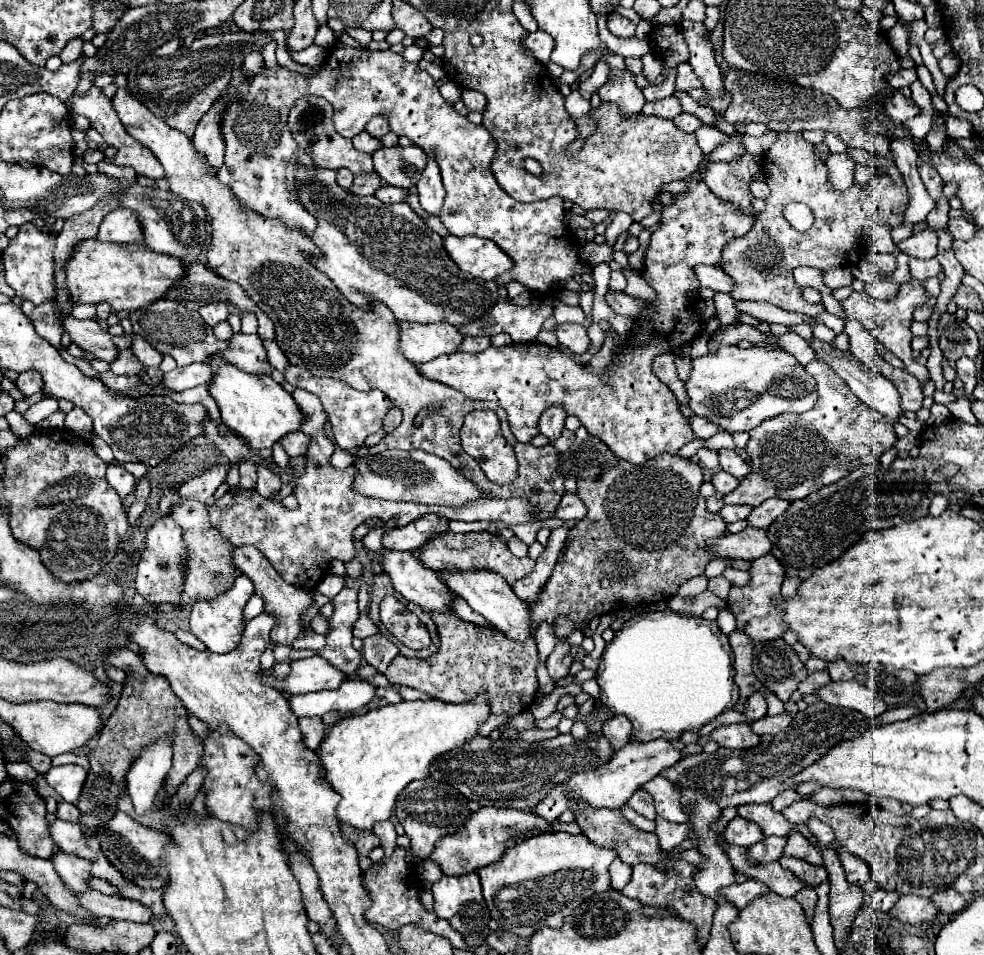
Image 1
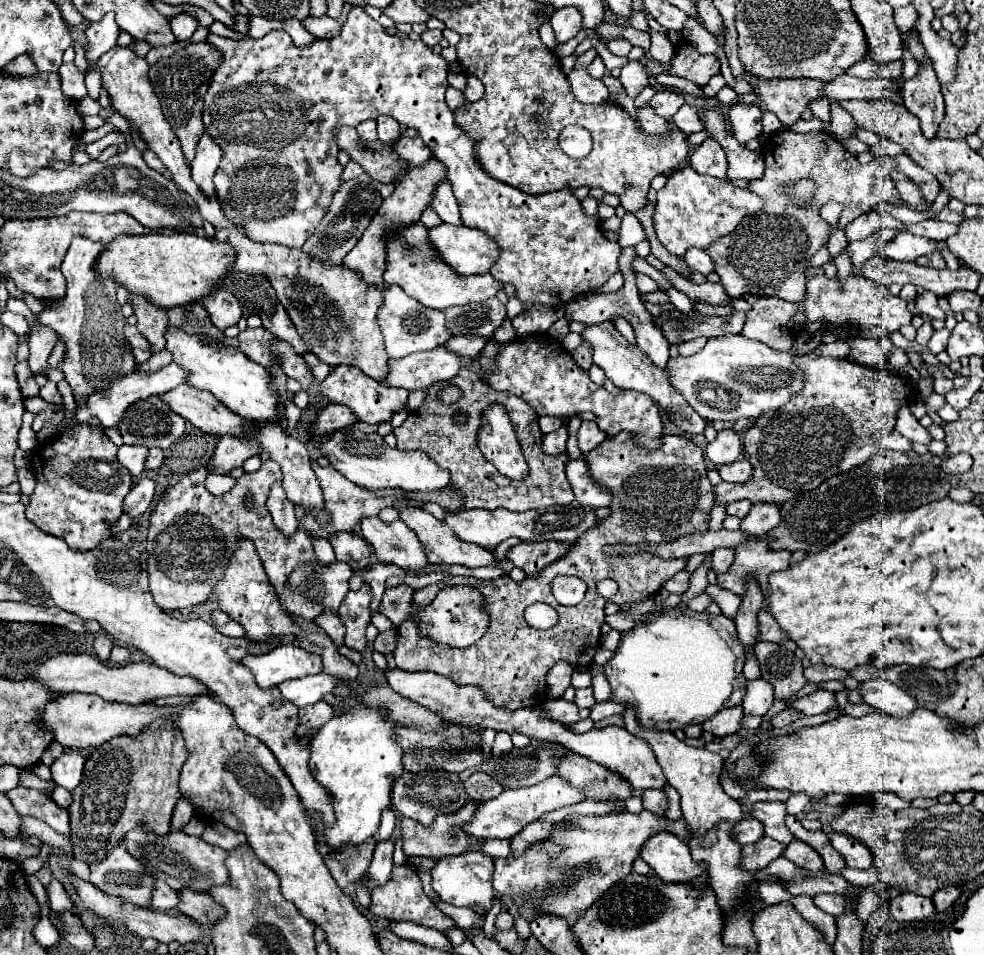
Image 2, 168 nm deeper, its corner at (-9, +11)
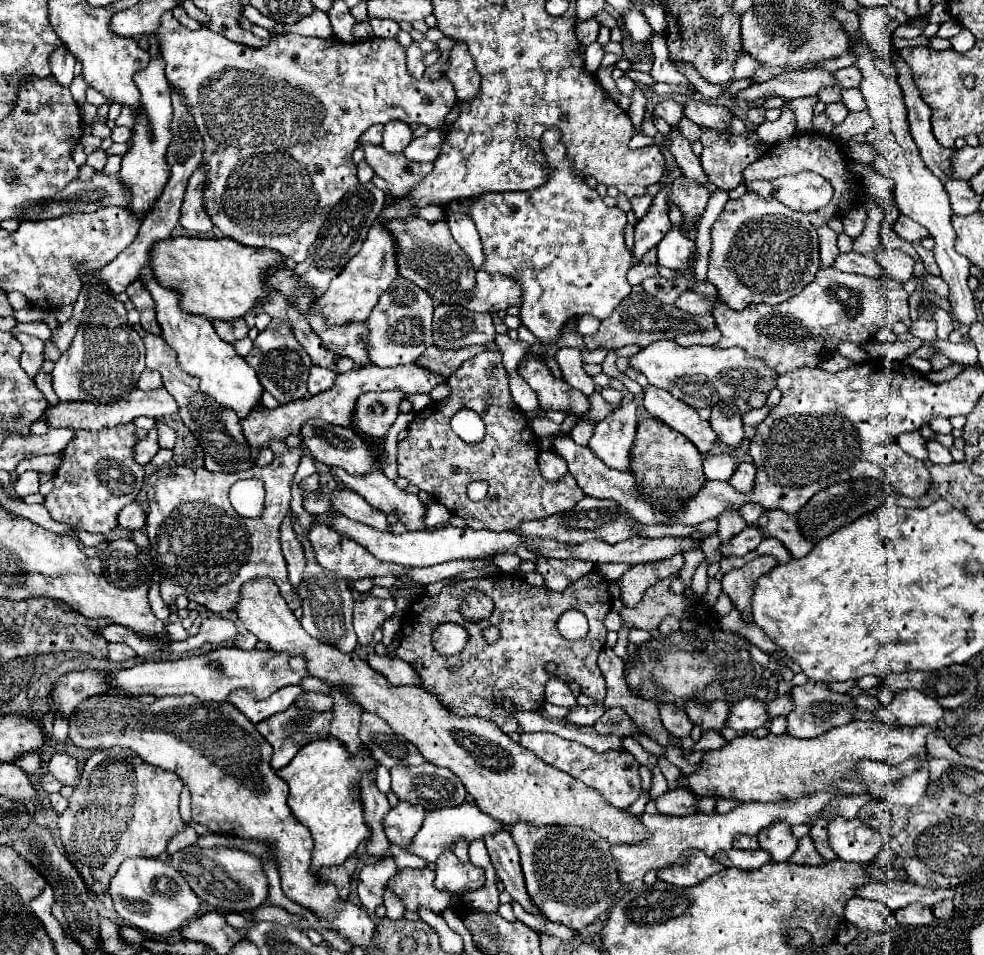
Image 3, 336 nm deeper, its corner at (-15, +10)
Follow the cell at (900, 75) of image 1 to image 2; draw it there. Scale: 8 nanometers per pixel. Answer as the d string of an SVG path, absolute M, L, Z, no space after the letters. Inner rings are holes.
M869 59L857 61L857 65L849 67L845 75L861 77L861 79L895 79L903 73L903 61L891 61L891 63L875 63Z

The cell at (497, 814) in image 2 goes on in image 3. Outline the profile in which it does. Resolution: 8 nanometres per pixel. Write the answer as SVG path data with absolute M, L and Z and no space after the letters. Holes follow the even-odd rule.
M465 802L465 804L453 806L453 808L433 810L433 812L425 818L425 822L423 822L423 826L421 826L421 830L419 830L419 836L415 836L415 846L411 846L409 852L417 854L417 856L421 856L421 858L425 858L425 860L435 862L441 852L453 850L453 846L455 846L455 842L457 842L459 838L463 838L463 840L467 840L467 844L471 844L473 840L479 840L479 838L483 840L485 836L493 836L493 834L501 832L503 828L505 828L505 826L503 826L501 822L493 820L489 814L485 814L483 810L479 810L479 806L477 806L475 802L473 802L473 804Z

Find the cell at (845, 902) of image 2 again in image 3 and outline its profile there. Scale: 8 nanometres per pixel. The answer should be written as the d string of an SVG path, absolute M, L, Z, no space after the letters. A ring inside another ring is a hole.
M849 898L845 904L845 920L853 922L861 930L871 930L871 932L891 932L897 928L895 914L887 910L887 906L873 902L873 900L863 900L863 898Z

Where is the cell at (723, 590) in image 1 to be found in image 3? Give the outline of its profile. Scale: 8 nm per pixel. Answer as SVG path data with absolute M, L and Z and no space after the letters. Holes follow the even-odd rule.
M737 510L723 512L723 514L719 516L719 530L717 530L717 534L719 534L721 542L729 542L729 540L731 540L735 534L739 534L743 528L747 528L747 524L745 524L745 520L739 516Z

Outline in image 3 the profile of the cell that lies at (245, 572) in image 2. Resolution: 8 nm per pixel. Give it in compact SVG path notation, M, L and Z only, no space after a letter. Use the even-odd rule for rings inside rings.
M271 578L245 582L239 592L235 614L237 620L261 642L267 642L271 650L303 654L307 658L307 668L311 668L311 676L341 686L367 712L377 714L397 734L415 744L431 764L449 768L465 784L475 802L479 802L479 808L491 818L507 826L517 822L527 822L537 828L579 826L593 830L611 844L631 844L647 838L647 830L635 816L613 808L597 790L591 790L573 776L541 762L531 750L525 750L519 742L513 742L509 734L499 730L495 722L479 716L459 718L459 714L443 708L443 704L427 690L417 686L395 688L355 652L345 654L339 648L309 636L283 602L283 596Z

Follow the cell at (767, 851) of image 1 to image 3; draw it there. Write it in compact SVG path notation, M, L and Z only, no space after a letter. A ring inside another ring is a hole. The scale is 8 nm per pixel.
M727 850L727 852L719 852L713 856L719 864L723 864L725 868L739 868L739 870L757 870L763 864L771 862L771 854L767 854L767 850Z

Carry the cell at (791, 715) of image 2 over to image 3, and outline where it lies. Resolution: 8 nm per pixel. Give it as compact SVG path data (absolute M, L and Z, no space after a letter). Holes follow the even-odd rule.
M809 680L803 686L795 686L795 708L793 712L787 716L787 734L797 736L797 738L813 738L817 734L823 734L835 726L843 726L847 722L851 722L851 714L855 710L855 706L851 704L851 696L849 694L837 694L831 692L827 688L827 684L823 682L813 682ZM809 688L817 688L817 692L809 692Z

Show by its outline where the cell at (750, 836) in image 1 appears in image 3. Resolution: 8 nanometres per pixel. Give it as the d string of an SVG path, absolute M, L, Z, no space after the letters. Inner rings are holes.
M739 834L733 838L733 848L759 848L759 842L757 842L757 836L745 836L745 834Z

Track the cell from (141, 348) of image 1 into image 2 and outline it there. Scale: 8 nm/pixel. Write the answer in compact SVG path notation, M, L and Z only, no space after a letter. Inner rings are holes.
M131 293L131 303L137 317L137 329L147 337L153 347L153 353L165 349L165 331L167 331L167 313L165 309L153 305L145 295Z

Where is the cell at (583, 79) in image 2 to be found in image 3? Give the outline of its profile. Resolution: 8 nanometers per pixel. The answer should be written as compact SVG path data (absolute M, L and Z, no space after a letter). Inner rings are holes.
M593 42L585 48L585 54L583 54L583 64L585 64L585 70L595 76L597 70L599 70L599 64L601 64L601 58L603 58L603 46Z

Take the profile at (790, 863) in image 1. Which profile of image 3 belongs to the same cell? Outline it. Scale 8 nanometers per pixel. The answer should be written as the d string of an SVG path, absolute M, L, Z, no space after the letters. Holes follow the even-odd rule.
M803 836L803 838L799 840L799 848L793 852L793 856L789 858L789 862L793 862L793 864L819 866L819 864L823 864L823 858L817 854L811 838L809 838L809 836Z

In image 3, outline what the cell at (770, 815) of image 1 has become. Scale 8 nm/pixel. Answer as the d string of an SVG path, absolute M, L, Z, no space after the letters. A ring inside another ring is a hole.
M775 822L763 828L757 834L757 838L761 848L767 850L775 862L789 860L789 856L797 850L797 842L799 842L799 838L793 836L791 826L787 826L787 822Z

